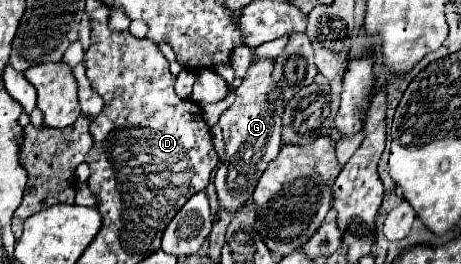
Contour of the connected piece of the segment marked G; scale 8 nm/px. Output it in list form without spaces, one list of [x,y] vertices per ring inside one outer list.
[[[256,58],[242,84],[236,88],[234,104],[220,116],[220,128],[226,140],[226,158],[222,160],[218,174],[216,174],[216,190],[220,206],[234,212],[240,208],[254,192],[262,172],[266,170],[268,162],[278,156],[282,146],[280,128],[282,128],[282,114],[284,102],[280,86],[272,80],[274,72],[274,58]]]

